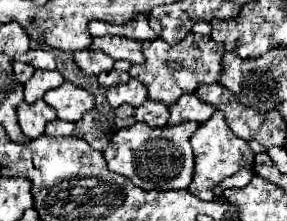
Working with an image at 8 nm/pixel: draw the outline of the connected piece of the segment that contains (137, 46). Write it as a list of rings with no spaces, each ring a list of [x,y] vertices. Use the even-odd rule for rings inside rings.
[[[94,37],[92,45],[88,47],[92,51],[102,51],[110,55],[112,59],[124,59],[130,63],[144,63],[142,57],[142,43],[128,39],[128,37]]]

